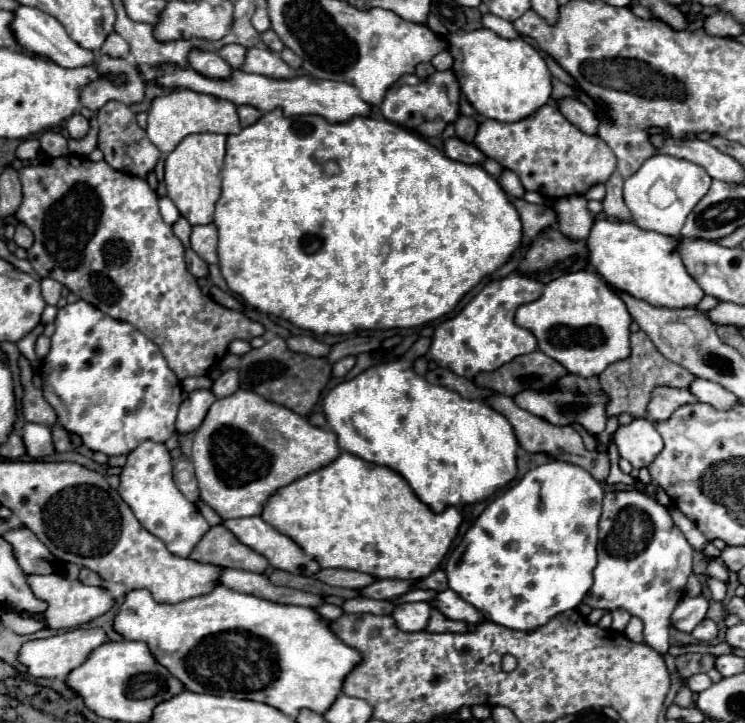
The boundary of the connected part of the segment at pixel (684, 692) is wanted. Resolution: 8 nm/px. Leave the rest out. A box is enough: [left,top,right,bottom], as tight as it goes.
[674,685,694,707]

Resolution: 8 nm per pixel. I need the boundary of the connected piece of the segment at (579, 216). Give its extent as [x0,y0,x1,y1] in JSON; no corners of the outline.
[552,197,592,241]

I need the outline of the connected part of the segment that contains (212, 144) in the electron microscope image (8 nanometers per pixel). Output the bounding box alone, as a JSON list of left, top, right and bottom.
[166,133,226,225]

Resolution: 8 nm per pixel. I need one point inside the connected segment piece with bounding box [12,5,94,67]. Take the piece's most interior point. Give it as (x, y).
(40, 33)

